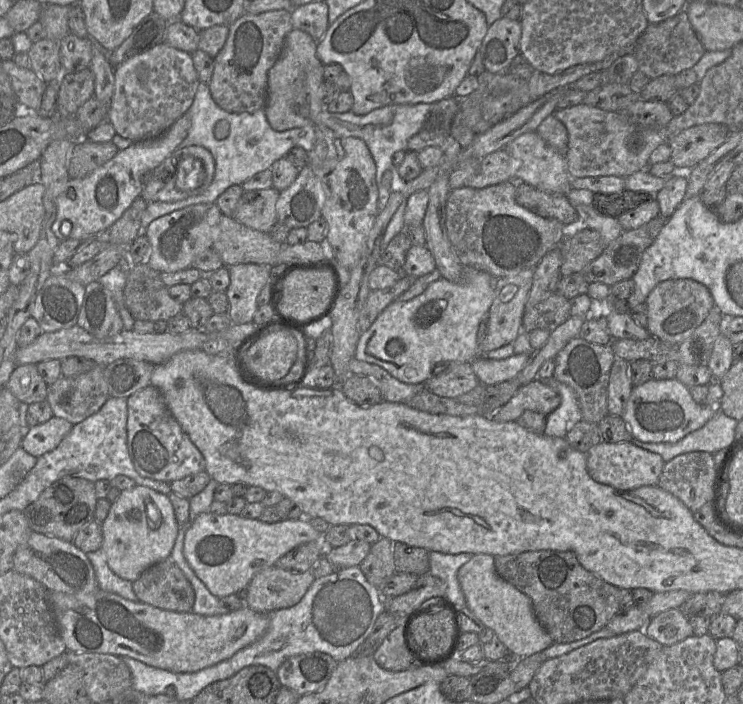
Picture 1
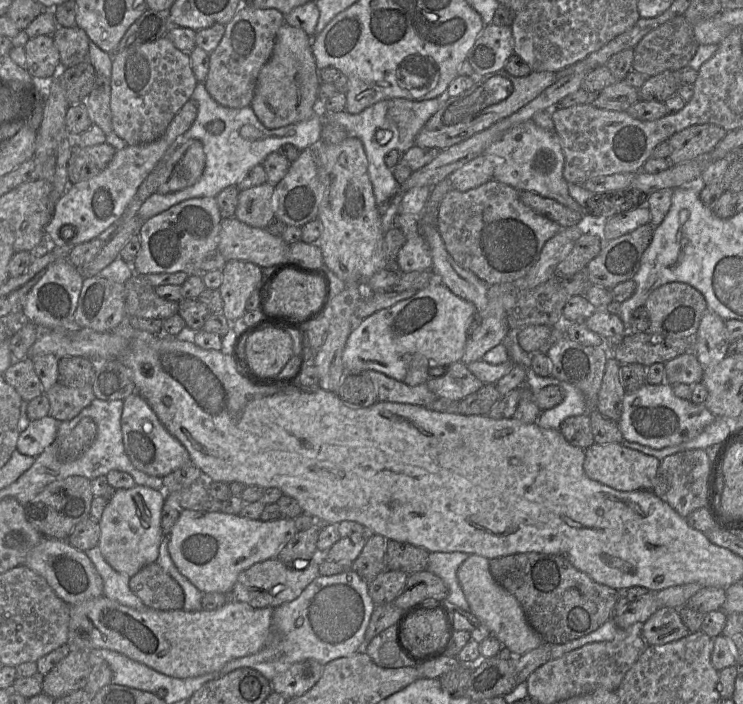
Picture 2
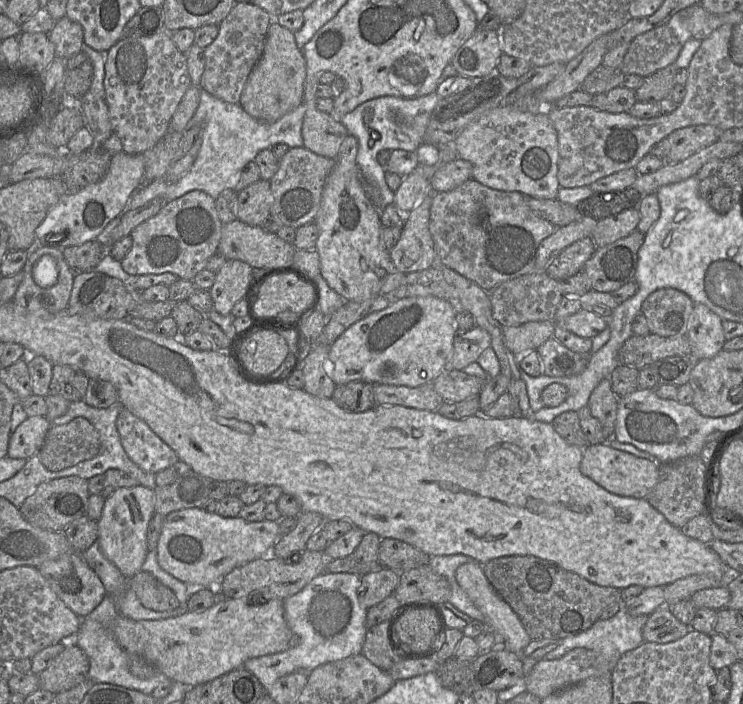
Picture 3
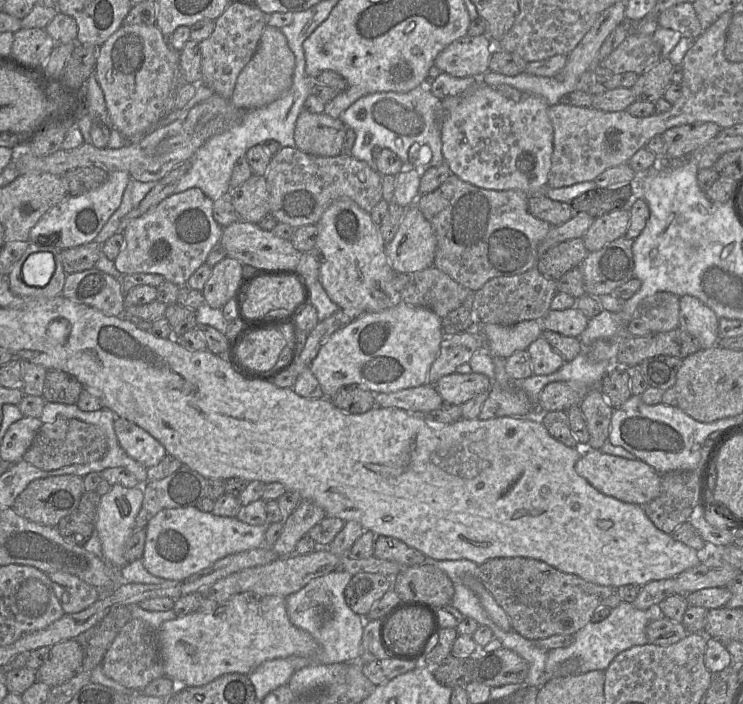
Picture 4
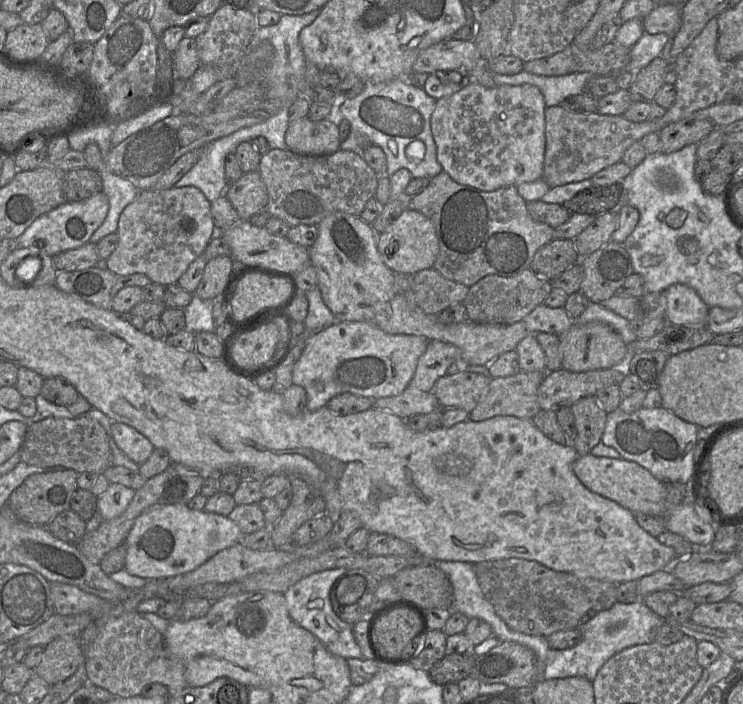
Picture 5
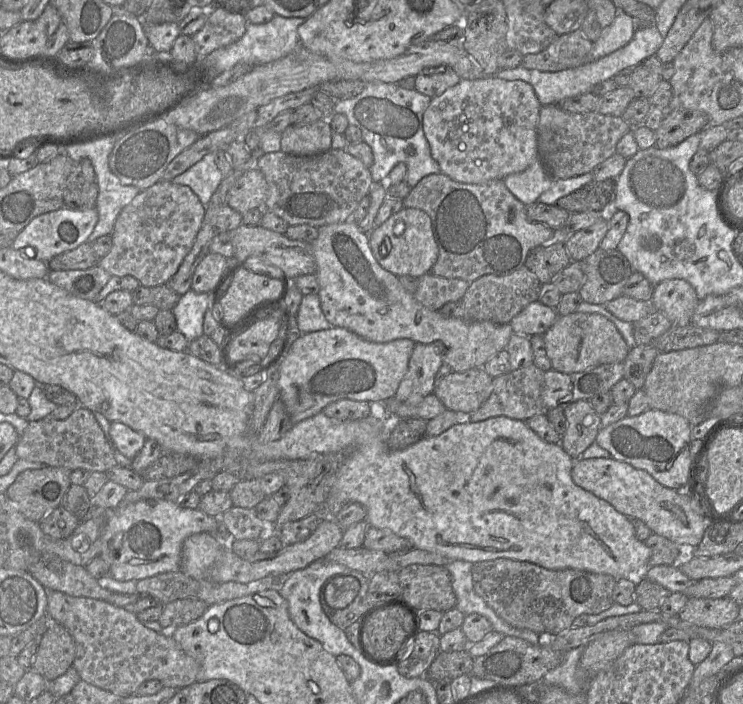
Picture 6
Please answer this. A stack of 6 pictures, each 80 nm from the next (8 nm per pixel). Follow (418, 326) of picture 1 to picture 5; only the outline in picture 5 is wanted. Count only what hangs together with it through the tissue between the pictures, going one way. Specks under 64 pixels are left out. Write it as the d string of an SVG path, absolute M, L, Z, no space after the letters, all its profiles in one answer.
M336 322L309 334L293 367L292 383L305 389L306 411L316 411L342 393L373 400L396 396L408 387L428 343L423 336L387 334L368 322Z

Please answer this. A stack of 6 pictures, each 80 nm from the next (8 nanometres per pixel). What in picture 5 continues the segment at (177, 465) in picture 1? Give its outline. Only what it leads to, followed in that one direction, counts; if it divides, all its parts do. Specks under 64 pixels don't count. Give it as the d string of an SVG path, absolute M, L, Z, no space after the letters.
M113 422L111 429L117 446L138 465L144 463L155 449L146 436L130 425Z

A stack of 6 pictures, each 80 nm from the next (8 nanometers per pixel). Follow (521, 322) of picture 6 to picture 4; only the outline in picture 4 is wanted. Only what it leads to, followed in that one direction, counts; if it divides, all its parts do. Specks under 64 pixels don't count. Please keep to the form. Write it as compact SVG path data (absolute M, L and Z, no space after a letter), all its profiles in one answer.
M575 307L553 311L550 310L541 320L543 328L563 336L579 337L586 329L589 318Z

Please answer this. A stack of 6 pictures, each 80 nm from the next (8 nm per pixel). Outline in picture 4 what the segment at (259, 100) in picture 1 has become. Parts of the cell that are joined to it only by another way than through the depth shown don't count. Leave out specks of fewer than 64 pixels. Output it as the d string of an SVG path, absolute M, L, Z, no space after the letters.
M231 1L214 21L211 35L199 42L202 81L226 100L232 97L237 78L255 54L261 35L267 25L267 15L254 4Z

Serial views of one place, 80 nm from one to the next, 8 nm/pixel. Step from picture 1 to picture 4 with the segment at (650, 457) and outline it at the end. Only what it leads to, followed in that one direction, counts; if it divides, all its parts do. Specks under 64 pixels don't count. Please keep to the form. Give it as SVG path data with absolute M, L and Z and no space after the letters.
M584 448L575 470L599 492L622 502L643 506L660 493L661 475L641 460L625 459L603 453L600 449Z

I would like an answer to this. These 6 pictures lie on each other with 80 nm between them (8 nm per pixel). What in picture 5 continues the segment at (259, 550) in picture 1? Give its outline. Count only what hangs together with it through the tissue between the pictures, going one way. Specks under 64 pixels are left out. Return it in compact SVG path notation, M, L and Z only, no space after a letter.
M155 505L141 513L126 537L124 569L147 579L167 578L198 568L218 552L242 543L239 526L228 516L198 511L187 505Z

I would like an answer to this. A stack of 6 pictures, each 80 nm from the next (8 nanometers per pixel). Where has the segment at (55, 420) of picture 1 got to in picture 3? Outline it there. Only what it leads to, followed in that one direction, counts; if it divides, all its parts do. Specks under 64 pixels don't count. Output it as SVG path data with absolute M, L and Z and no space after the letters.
M45 416L27 417L11 433L7 456L28 459L37 454L52 423Z

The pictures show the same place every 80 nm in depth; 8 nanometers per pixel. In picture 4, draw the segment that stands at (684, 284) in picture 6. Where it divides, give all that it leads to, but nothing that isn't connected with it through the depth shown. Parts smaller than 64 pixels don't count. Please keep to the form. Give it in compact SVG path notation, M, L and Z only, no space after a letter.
M680 296L679 304L678 328L696 337L701 344L701 349L716 346L719 340L717 315L694 296Z

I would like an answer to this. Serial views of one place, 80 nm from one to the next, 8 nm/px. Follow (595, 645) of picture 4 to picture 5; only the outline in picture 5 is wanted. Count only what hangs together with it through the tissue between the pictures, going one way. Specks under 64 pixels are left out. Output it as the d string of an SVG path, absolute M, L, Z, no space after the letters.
M642 600L616 602L610 609L597 612L587 623L577 627L582 636L577 645L563 650L549 649L543 678L584 677L592 682L599 669L615 654L635 645L655 642L656 632L663 624L664 618L654 613Z

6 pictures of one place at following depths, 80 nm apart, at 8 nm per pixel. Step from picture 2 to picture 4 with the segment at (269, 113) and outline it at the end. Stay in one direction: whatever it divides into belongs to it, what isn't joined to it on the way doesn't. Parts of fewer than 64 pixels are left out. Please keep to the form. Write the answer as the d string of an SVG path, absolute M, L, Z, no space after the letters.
M266 25L255 54L237 78L230 104L239 110L248 110L272 103L289 90L294 68L295 56L286 37L279 28Z

